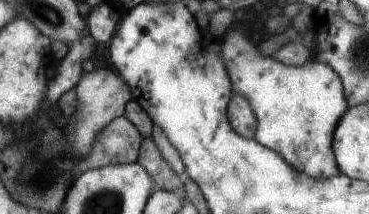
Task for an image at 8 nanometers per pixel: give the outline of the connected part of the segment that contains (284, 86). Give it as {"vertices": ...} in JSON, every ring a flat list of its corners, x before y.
{"vertices":[[228,30,224,35,223,59,231,76,233,92,241,93,251,103,258,120,255,140,274,150,293,170,309,178,330,179,339,176,339,162,333,148,335,130,350,109,341,76,327,63,312,58,301,66,278,63,272,56,261,56,241,30]]}

